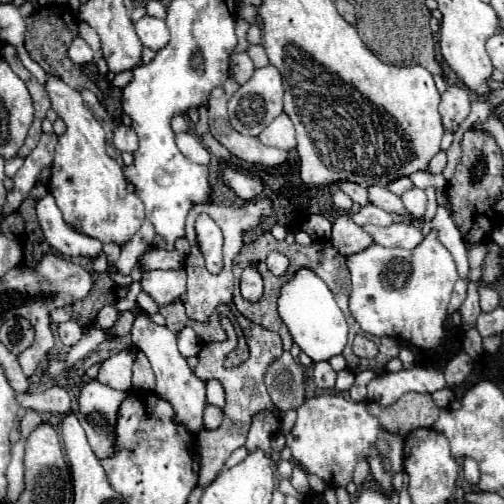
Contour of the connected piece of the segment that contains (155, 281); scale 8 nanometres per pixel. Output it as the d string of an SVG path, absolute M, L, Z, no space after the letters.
M183 268L177 270L149 270L141 276L141 288L147 292L157 306L167 306L187 300L187 274Z

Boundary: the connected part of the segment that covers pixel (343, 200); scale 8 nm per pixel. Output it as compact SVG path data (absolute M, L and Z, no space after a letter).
M333 188L331 198L333 198L333 204L335 204L337 208L345 210L345 212L349 212L349 210L351 210L351 206L353 206L353 200L351 200L343 190L339 190L339 188Z

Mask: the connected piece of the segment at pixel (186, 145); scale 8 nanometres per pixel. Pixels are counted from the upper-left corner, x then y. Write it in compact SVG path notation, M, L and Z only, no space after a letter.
M185 132L185 134L177 134L177 146L179 150L193 162L197 164L209 164L211 162L211 154L209 150L199 142L199 138L191 132Z

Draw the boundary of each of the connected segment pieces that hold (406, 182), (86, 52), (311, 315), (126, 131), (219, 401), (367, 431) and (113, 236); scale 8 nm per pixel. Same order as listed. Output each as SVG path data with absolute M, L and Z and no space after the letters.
M397 178L397 180L393 180L387 188L389 188L393 194L401 196L401 194L405 194L407 190L411 190L411 188L413 188L413 182L411 182L409 178Z
M75 38L69 48L69 58L75 64L89 64L89 62L93 62L93 50L89 48L89 44L83 38Z
M301 268L293 280L289 280L281 288L279 296L279 314L283 322L287 324L295 344L313 360L329 360L331 356L337 356L343 352L347 344L347 322L343 312L339 310L331 290L327 284L309 268Z
M119 126L113 134L113 144L121 152L135 152L137 148L137 134L129 126Z
M217 380L207 382L207 402L213 404L213 406L217 406L217 408L223 408L223 406L225 406L223 386L221 386Z
M315 396L315 398L305 400L297 408L297 422L295 422L293 430L285 438L287 438L287 446L291 448L293 458L297 458L299 464L307 472L319 476L321 480L325 480L327 486L335 488L335 486L347 486L351 482L355 464L359 460L367 460L367 458L379 454L377 438L379 438L381 430L383 430L383 426L379 422L379 418L369 414L363 402L353 402L353 400L343 398L343 396Z
M47 74L45 90L51 108L67 124L67 132L59 136L55 160L51 164L49 192L55 196L55 202L71 228L85 236L95 236L103 244L115 242L123 246L143 224L143 202L137 194L127 192L123 168L105 152L105 132L83 102L81 94L53 74Z

